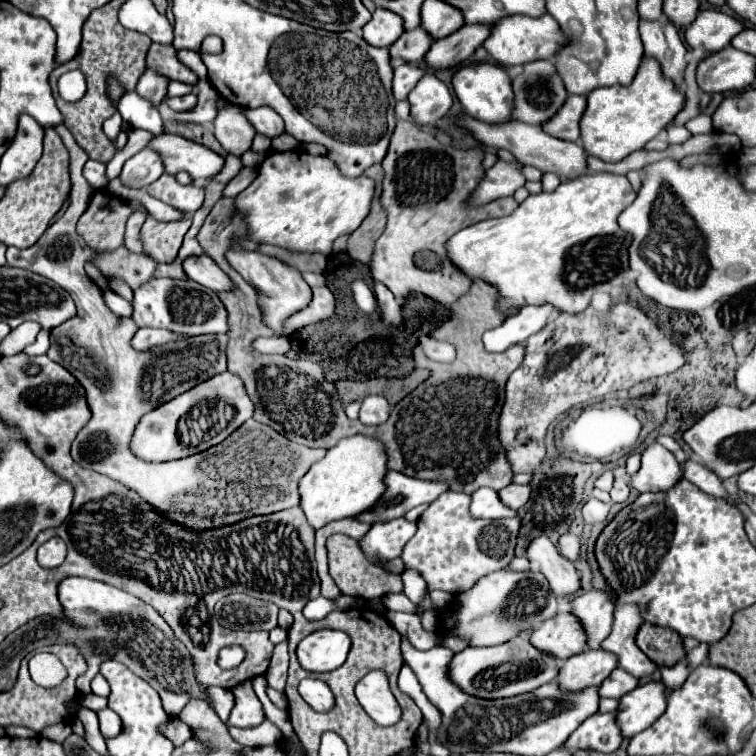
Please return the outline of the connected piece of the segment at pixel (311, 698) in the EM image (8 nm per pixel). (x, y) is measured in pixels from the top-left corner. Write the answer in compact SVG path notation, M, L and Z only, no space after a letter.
M302 679L298 685L298 691L314 711L326 711L326 709L332 709L334 705L334 695L330 687L320 679Z

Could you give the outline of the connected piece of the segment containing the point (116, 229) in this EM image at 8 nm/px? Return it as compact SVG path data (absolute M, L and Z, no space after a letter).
M94 191L94 197L92 197L88 209L80 217L80 237L86 241L86 245L92 251L110 253L120 247L122 237L124 237L124 225L130 215L132 215L132 205L128 205L128 201L110 197L108 191Z

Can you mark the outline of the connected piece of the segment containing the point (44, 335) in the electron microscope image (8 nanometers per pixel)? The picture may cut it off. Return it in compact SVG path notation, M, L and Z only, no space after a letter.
M41 330L36 341L24 349L24 353L29 357L46 354L50 347L50 332Z

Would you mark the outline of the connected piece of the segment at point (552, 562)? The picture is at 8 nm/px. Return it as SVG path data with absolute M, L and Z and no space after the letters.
M538 537L532 541L526 555L528 559L540 561L540 571L556 595L574 595L580 589L580 573L576 571L574 563L562 557L548 537Z

